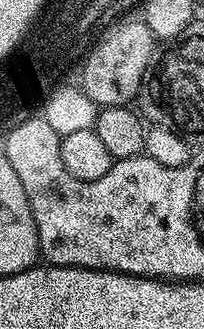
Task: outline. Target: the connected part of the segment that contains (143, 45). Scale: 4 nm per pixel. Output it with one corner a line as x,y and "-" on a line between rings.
136,20
136,22
124,22
121,26
114,27
95,46
96,43
87,51
86,57
82,62
82,67
84,66
84,82
82,81
82,88
86,92
86,96
90,100
94,100
97,107
100,108
106,106
126,106
135,103
146,79
149,77
150,67
153,65
152,53
155,52
156,46
158,46
158,39
153,36
150,28
143,20

